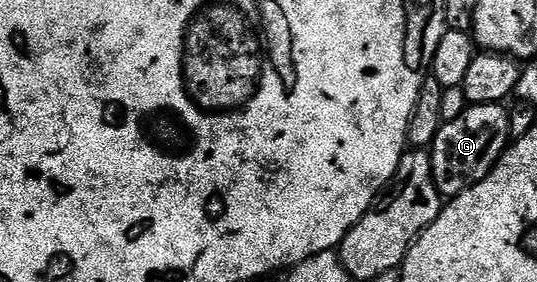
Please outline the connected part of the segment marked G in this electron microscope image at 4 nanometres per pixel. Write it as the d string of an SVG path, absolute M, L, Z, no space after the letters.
M501 104L497 105L470 105L460 115L460 119L452 119L438 126L438 134L434 137L433 145L429 146L430 174L434 186L443 198L449 199L460 195L477 181L483 181L494 168L494 164L501 159L511 144L509 135L509 112Z

